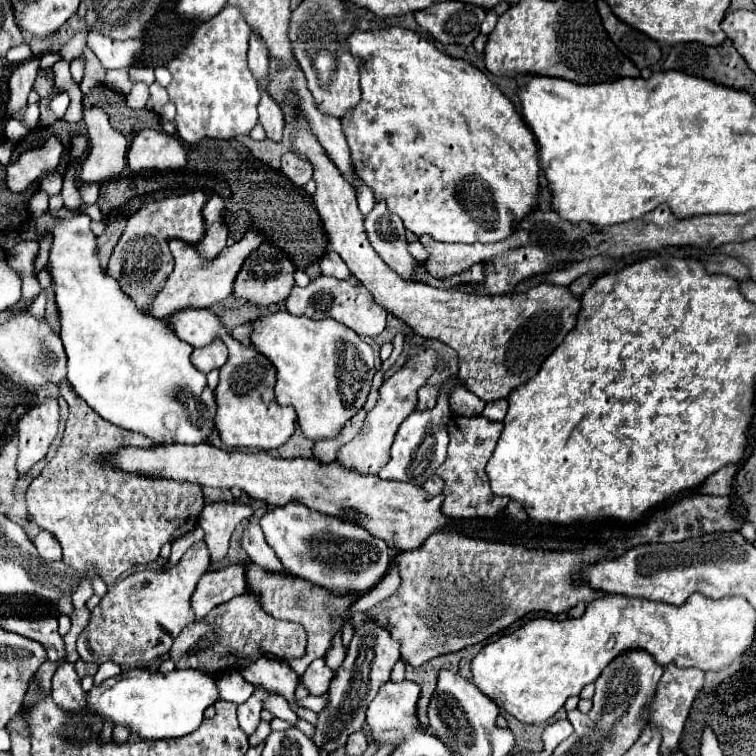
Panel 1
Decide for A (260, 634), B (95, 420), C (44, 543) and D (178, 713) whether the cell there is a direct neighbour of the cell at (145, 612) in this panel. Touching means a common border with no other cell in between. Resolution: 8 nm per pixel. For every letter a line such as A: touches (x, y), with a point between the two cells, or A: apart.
A: touches (179, 634)
B: touches (80, 634)
C: apart
D: touches (132, 667)

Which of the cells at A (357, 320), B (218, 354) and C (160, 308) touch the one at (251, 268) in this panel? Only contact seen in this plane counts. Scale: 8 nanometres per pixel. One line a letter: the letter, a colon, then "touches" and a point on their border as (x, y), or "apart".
A: touches (288, 295)
B: apart
C: touches (242, 265)

